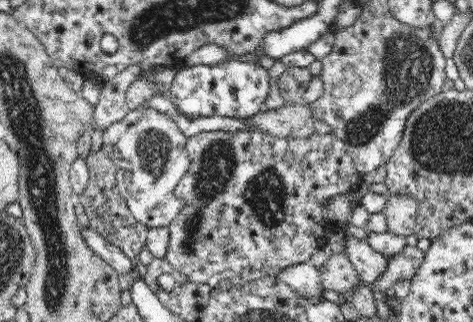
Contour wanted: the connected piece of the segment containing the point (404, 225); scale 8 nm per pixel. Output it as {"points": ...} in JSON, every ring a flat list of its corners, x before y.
{"points":[[393,195,386,199,382,211,386,215,387,231,408,236,414,233,416,226,418,203,413,196]]}

